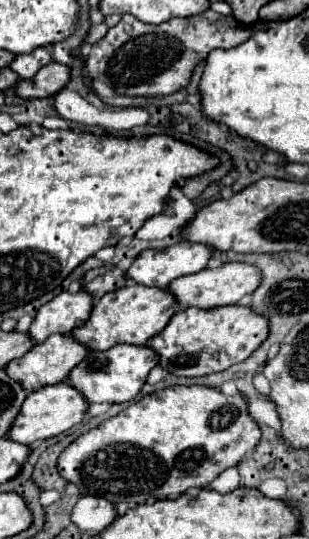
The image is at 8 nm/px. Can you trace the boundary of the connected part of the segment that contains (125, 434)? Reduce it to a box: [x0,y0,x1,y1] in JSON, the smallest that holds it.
[58,386,262,504]

